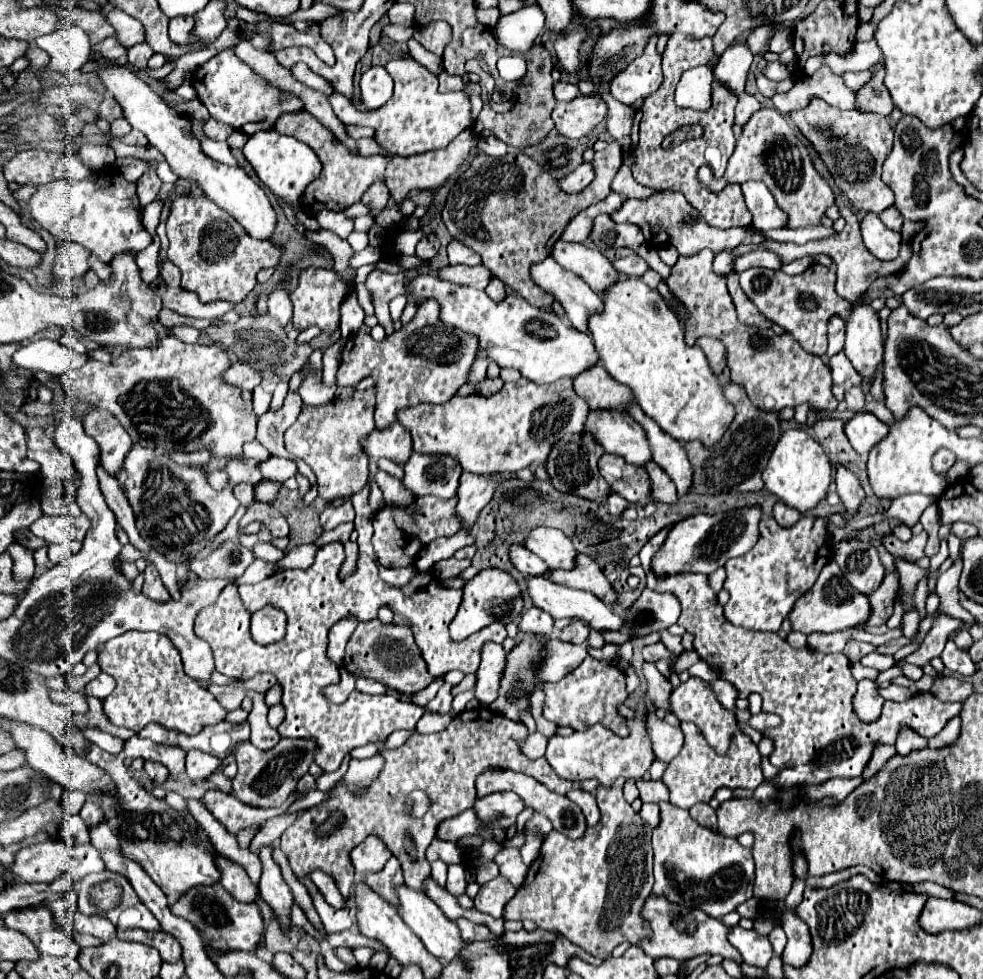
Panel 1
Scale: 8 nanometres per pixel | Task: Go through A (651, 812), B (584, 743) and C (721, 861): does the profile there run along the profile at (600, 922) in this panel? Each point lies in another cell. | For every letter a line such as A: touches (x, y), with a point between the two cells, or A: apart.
A: touches (644, 820)
B: touches (613, 782)
C: touches (653, 860)

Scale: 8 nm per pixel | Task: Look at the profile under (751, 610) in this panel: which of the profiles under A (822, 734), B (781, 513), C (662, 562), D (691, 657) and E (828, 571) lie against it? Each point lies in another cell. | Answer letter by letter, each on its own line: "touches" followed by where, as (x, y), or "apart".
A: touches (742, 627)
B: touches (783, 526)
C: touches (751, 548)
D: apart
E: touches (809, 588)

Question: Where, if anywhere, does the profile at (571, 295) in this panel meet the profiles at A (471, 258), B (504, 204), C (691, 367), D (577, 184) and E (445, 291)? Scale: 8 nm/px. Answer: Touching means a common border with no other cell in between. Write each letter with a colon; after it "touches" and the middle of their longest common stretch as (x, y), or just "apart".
A: apart
B: touches (536, 283)
C: touches (594, 312)
D: apart
E: touches (573, 326)

